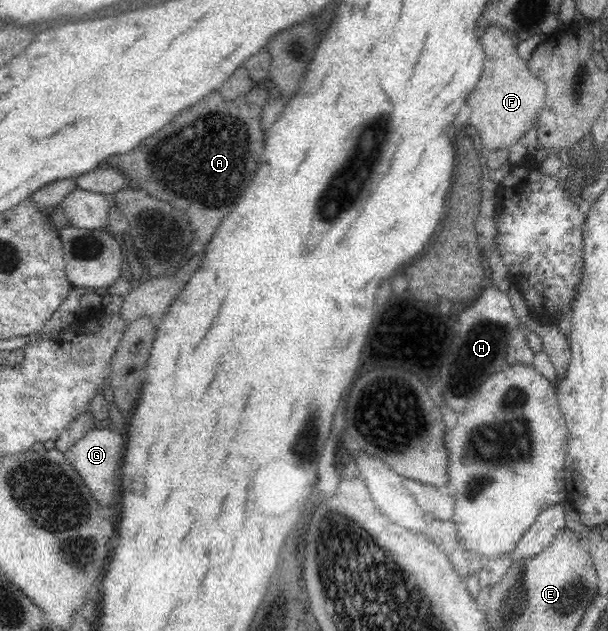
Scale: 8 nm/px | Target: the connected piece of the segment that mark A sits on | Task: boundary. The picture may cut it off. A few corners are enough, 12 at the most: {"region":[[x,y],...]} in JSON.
{"region":[[217,91],[115,170],[205,251],[257,171],[268,97]]}

